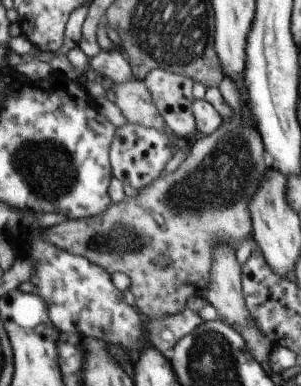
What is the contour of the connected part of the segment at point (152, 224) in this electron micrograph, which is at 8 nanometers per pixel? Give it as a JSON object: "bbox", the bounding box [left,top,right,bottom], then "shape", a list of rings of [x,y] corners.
{"bbox":[44,75,270,321],"shape":[[[224,75],[224,81],[218,83],[218,91],[220,91],[220,95],[224,97],[224,101],[228,103],[228,107],[234,111],[232,121],[230,121],[230,123],[224,121],[214,133],[196,139],[194,145],[190,145],[188,157],[178,165],[178,171],[176,171],[176,173],[166,175],[166,177],[154,181],[150,187],[144,187],[142,193],[140,193],[138,197],[126,197],[122,203],[112,205],[110,211],[108,211],[106,215],[98,215],[98,217],[94,217],[94,219],[82,219],[82,221],[70,221],[70,219],[68,219],[68,221],[64,221],[64,223],[60,223],[60,225],[56,225],[56,227],[44,229],[44,239],[46,239],[48,243],[52,243],[52,245],[56,245],[56,247],[60,247],[60,249],[64,249],[64,251],[70,251],[70,253],[74,253],[74,255],[88,257],[92,263],[104,267],[104,269],[106,269],[108,273],[112,273],[112,275],[114,275],[114,271],[116,271],[116,273],[126,273],[126,275],[130,275],[130,279],[132,279],[132,289],[130,289],[130,291],[132,291],[132,295],[136,297],[136,307],[140,307],[140,311],[144,311],[144,315],[148,315],[150,321],[152,321],[152,319],[164,319],[164,317],[170,317],[170,315],[176,315],[176,313],[184,311],[184,301],[186,301],[190,295],[196,295],[196,297],[202,297],[202,295],[204,295],[204,289],[206,289],[208,283],[210,283],[210,261],[214,261],[214,247],[216,247],[216,243],[230,243],[230,245],[236,247],[236,245],[240,245],[240,243],[246,239],[246,235],[252,233],[252,217],[250,217],[250,211],[248,211],[248,205],[246,205],[246,203],[248,203],[248,201],[252,199],[252,195],[256,193],[256,189],[258,189],[262,177],[266,175],[266,171],[268,171],[270,167],[268,167],[266,155],[262,155],[262,143],[260,143],[260,139],[258,139],[260,133],[258,133],[256,129],[244,125],[244,121],[242,121],[242,93],[240,93],[238,87],[234,85],[234,81],[232,81],[230,77]]]}

